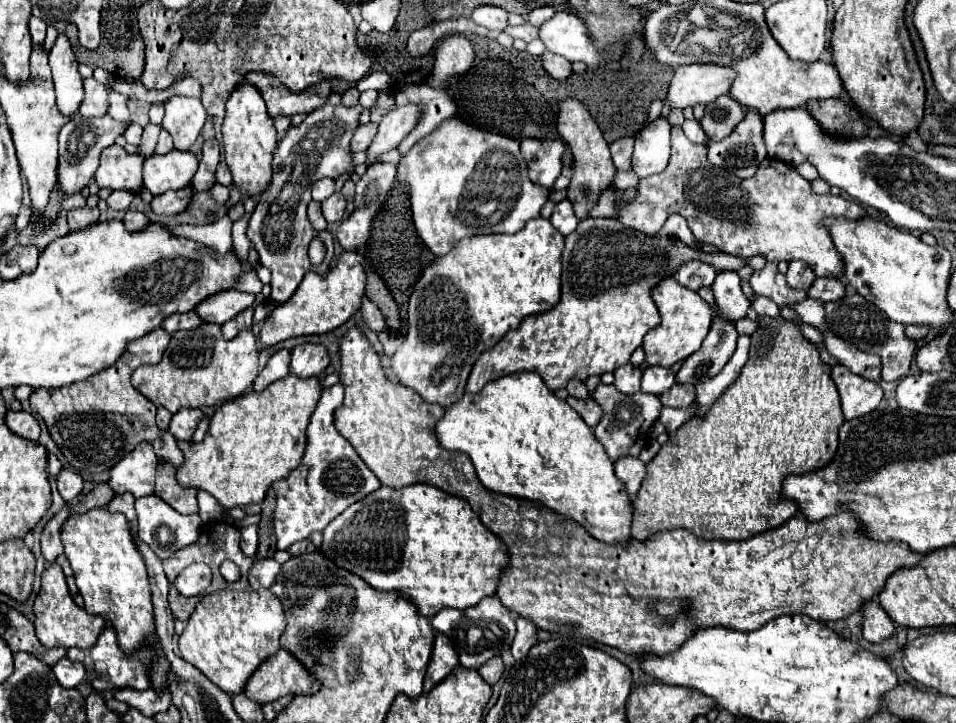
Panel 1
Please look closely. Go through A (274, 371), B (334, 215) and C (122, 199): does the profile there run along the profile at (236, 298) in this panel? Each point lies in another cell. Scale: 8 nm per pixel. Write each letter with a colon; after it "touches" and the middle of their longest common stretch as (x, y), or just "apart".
A: apart
B: apart
C: apart

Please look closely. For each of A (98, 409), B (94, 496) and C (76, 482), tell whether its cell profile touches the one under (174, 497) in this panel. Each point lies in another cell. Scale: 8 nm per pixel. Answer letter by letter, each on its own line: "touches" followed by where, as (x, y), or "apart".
A: touches (170, 464)
B: apart
C: apart

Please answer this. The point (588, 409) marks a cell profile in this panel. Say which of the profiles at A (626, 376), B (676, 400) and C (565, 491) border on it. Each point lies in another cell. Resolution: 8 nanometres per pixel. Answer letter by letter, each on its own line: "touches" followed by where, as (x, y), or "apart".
A: apart
B: apart
C: touches (578, 414)

